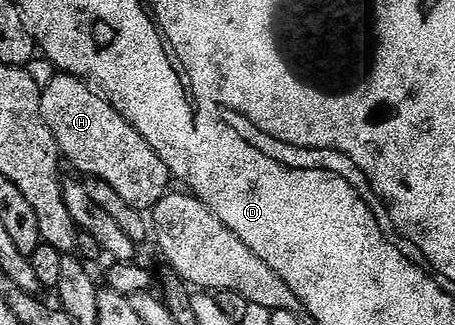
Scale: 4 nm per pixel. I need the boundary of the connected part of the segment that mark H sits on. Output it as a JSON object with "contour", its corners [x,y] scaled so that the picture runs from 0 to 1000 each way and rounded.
{"contour":[[[125,228],[95,271],[90,348],[125,428],[132,477],[141,489],[145,480],[174,526],[189,529],[189,545],[242,566],[253,597],[290,640],[334,646],[374,588],[371,526],[343,462],[189,249]]]}

